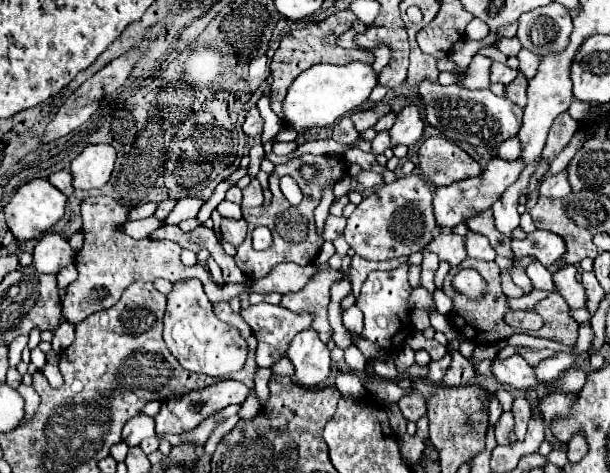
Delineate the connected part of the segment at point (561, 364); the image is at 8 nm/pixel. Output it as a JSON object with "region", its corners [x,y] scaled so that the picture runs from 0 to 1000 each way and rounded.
{"region":[[[916,742],[910,755],[900,755],[900,759],[887,763],[887,767],[877,776],[877,793],[880,793],[887,805],[910,805],[913,797],[920,797],[920,789],[926,789],[926,784],[936,780],[936,772],[943,767],[946,755],[949,755],[949,746]]]}

